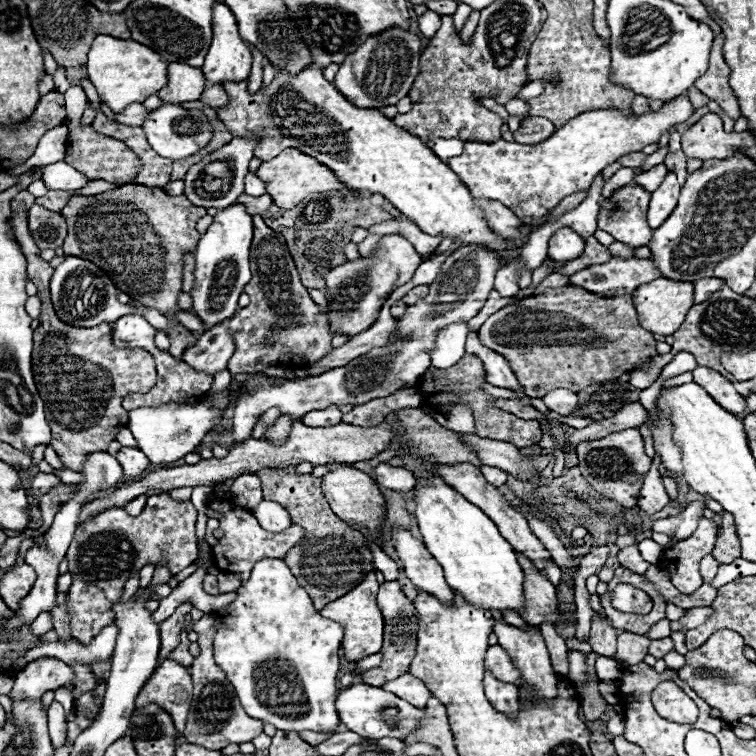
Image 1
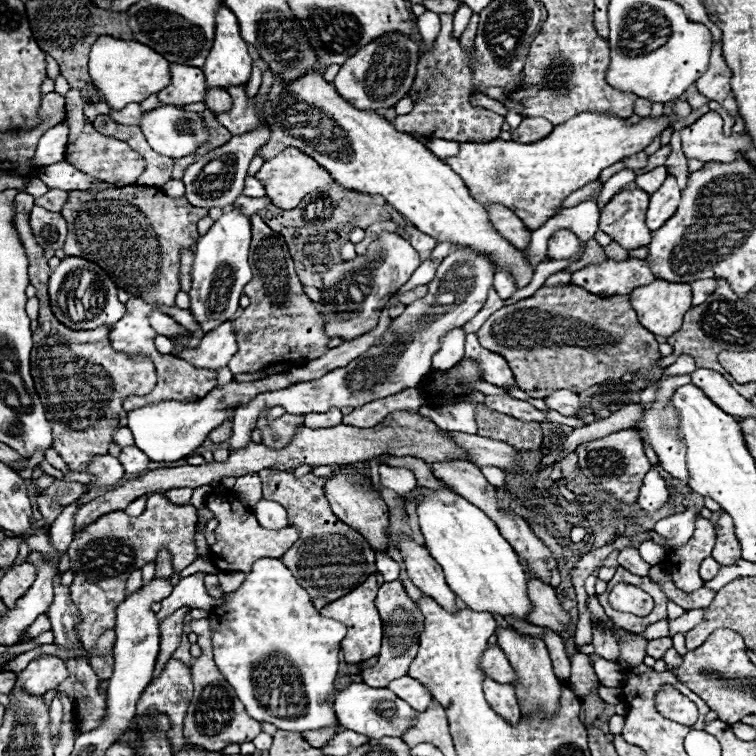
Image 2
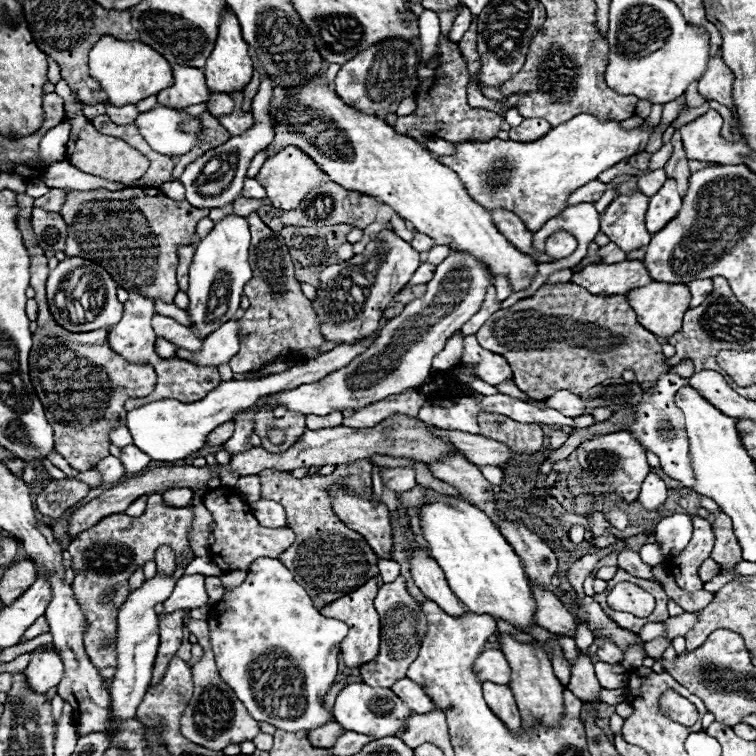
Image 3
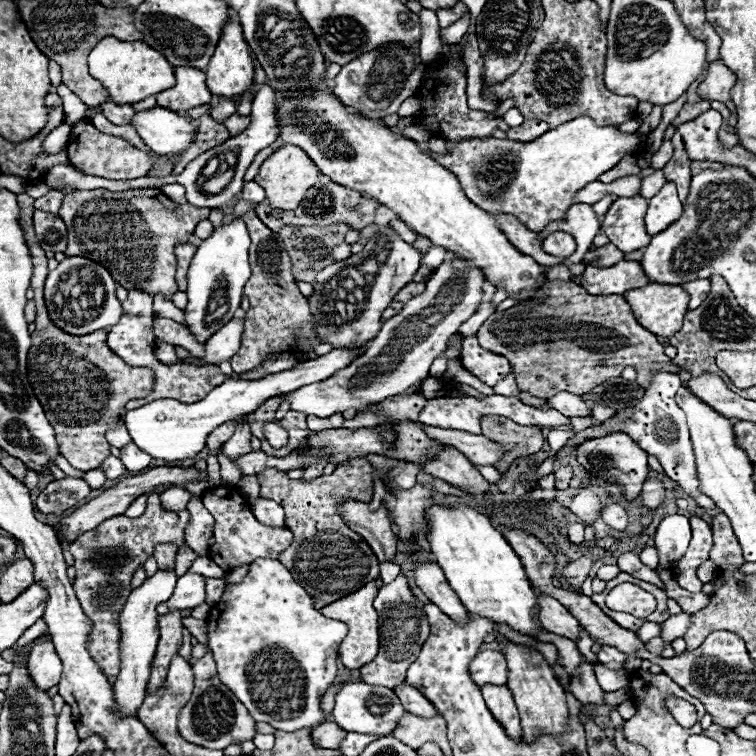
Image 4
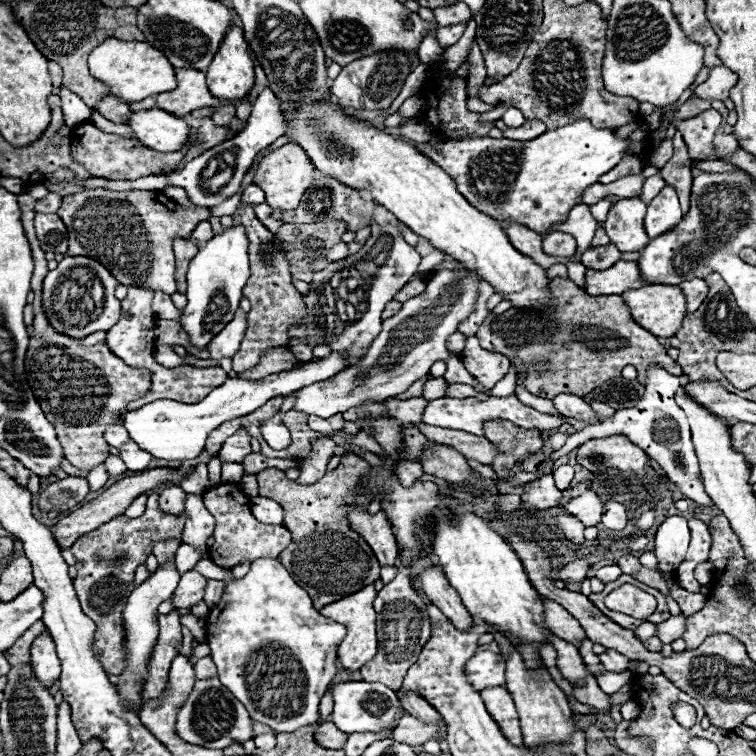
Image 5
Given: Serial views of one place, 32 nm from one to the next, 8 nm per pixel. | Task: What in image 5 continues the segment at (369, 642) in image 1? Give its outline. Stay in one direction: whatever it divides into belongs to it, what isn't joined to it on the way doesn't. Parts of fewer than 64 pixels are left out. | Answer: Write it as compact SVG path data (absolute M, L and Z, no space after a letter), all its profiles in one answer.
M368 584L368 586L364 586L364 590L344 598L344 600L332 602L320 610L320 614L324 614L326 618L336 620L348 628L346 638L338 646L338 660L346 670L360 670L368 660L372 660L376 656L378 638L376 638L376 612L372 608L374 598L376 598L376 588L374 588L374 584Z

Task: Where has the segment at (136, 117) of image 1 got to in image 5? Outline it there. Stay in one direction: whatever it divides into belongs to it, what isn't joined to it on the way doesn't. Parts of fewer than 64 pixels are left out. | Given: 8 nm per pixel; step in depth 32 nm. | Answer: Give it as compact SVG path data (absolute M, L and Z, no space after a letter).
M104 96L104 98L96 104L94 110L100 112L104 118L116 122L116 124L126 124L128 118L130 118L130 114L132 114L130 106L128 106L126 102L116 100L114 96Z

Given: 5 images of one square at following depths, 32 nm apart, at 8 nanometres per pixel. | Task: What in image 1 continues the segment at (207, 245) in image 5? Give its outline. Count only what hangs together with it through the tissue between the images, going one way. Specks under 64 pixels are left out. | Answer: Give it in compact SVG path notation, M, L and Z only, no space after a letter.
M232 204L214 216L212 226L206 230L206 234L202 234L202 238L196 246L196 282L194 282L194 288L190 294L194 300L192 310L204 322L206 328L220 324L224 318L230 318L238 308L238 296L242 294L246 282L250 282L248 258L250 258L252 232L254 232L254 222L252 222L252 216L246 212L244 204Z

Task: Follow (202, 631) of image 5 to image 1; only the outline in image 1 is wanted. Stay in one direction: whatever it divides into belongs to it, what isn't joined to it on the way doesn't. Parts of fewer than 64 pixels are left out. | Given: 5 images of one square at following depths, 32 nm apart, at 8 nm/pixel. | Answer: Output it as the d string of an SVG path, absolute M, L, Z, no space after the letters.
M204 614L196 624L192 624L192 630L198 632L198 644L202 648L200 656L194 658L190 672L192 672L192 682L194 682L194 700L190 706L190 714L186 720L186 730L184 738L192 744L200 744L208 750L222 750L228 744L242 744L242 742L252 742L256 734L264 732L264 724L256 718L250 718L242 706L240 700L236 698L236 692L232 684L228 682L224 670L216 666L214 662L214 652L212 652L212 638L216 634L212 614Z

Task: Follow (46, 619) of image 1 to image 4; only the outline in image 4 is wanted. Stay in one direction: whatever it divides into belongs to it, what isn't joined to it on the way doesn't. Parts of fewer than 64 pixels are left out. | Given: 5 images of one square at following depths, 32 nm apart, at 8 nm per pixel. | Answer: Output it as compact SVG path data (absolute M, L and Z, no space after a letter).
M40 620L40 622L34 622L24 634L22 634L22 638L16 642L16 648L20 648L20 646L26 646L28 642L32 642L32 640L36 640L38 636L42 636L42 634L46 634L48 632L48 626L46 626L46 622L44 620Z

